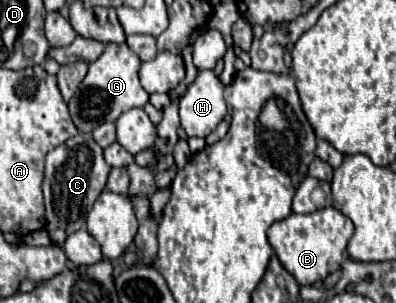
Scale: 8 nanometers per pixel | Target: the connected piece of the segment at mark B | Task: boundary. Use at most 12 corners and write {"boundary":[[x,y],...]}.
{"boundary":[[335,207],[291,213],[267,239],[299,285],[341,267],[353,235]]}

